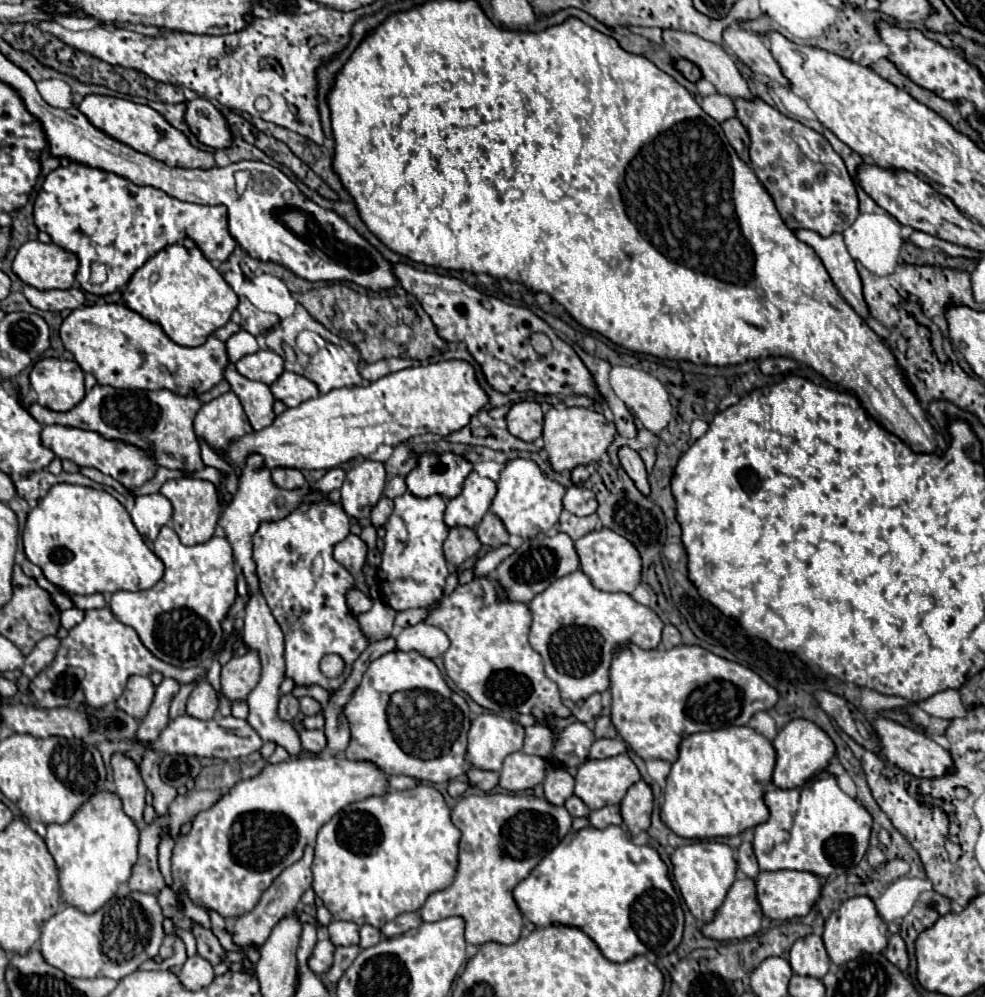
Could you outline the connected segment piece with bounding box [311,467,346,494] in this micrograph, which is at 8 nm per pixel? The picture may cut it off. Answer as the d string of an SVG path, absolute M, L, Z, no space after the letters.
M336 467L330 469L326 474L315 483L311 488L313 490L318 490L323 494L328 494L333 490L338 490L341 488L343 481L346 476L346 471L341 467Z

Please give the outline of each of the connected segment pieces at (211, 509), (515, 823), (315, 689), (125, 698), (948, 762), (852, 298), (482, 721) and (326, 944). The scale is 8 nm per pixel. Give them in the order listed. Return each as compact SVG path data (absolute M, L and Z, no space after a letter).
M200 478L168 480L160 488L160 494L164 494L174 508L174 516L172 516L170 526L174 528L174 532L178 534L182 544L194 546L194 544L206 542L214 536L214 528L216 528L216 522L220 518L220 500L218 500L218 490L212 482L200 480Z
M470 794L458 800L456 808L452 810L452 822L462 832L460 840L460 864L454 882L434 892L420 910L424 922L436 922L448 916L462 916L466 920L466 942L470 944L484 944L484 942L500 942L500 944L514 944L520 938L524 928L522 914L518 904L514 902L512 890L518 882L522 882L532 868L568 834L572 828L572 816L564 806L554 806L546 798L536 798L532 794Z
M304 686L302 690L304 690L306 696L312 696L312 698L318 700L322 706L324 706L324 704L328 702L328 698L330 698L330 692L324 690L324 688L320 688L320 686Z
M130 676L124 694L116 700L118 708L122 708L126 714L142 720L148 714L148 708L152 706L156 686L148 676Z
M888 718L872 720L872 728L878 736L884 758L908 774L912 774L916 778L934 778L934 776L944 776L946 770L952 768L952 758L950 758L948 750L944 750L942 746L932 742L926 734L916 732L916 730L902 726L894 720L888 720Z
M798 230L794 234L798 236L798 240L806 242L810 248L814 248L814 252L820 256L834 286L842 294L842 298L862 318L870 318L864 296L862 296L862 282L860 282L860 276L856 270L856 262L848 254L842 234L834 232L832 236L820 236L818 232L812 232L812 230Z
M480 714L472 720L470 732L468 732L468 760L472 766L482 768L482 770L500 770L502 760L514 752L522 750L524 742L524 726L516 720L506 720L498 714Z
M320 940L314 946L314 952L312 952L308 964L316 976L324 976L328 972L328 968L332 966L332 960L334 960L334 950L336 950L336 946L330 940Z

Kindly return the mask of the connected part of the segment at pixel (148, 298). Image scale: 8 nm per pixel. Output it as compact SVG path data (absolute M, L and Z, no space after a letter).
M172 244L164 250L160 250L156 256L152 256L142 268L138 268L130 282L126 284L122 298L126 302L126 306L134 312L138 312L142 318L156 322L164 328L164 332L182 346L200 346L206 342L206 338L216 332L220 326L224 326L232 312L238 306L238 296L236 292L232 292L232 288L228 288L228 282L224 280L224 276L204 258L204 254L200 252L200 248L184 248L180 244Z

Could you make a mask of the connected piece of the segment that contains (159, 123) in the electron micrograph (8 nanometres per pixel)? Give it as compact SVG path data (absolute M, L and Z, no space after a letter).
M86 96L84 102L78 106L80 112L88 116L88 120L110 134L112 138L132 146L138 152L144 152L168 166L180 166L180 168L214 168L214 154L200 150L190 144L188 136L180 130L176 130L172 124L166 122L162 114L158 114L154 108L144 104L134 104L124 98L110 98L110 96Z

